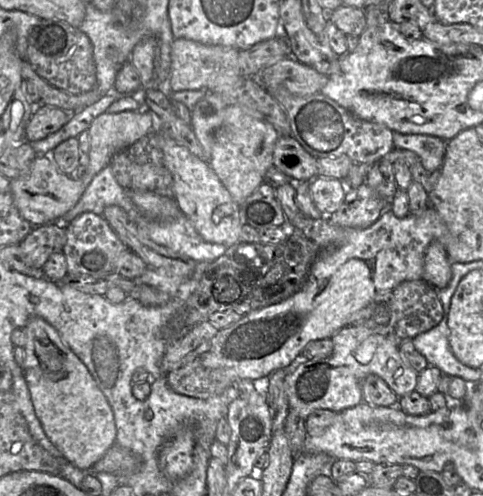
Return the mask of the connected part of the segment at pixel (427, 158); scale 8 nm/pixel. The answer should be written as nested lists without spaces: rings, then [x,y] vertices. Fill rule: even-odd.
[[[394,132],[394,147],[415,152],[423,167],[430,173],[442,167],[447,141],[423,134],[402,134]]]

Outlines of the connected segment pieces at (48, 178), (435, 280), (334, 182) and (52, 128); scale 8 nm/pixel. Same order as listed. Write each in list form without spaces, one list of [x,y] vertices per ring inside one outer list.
[[[37,155],[25,175],[10,180],[10,187],[20,215],[34,227],[38,227],[59,222],[79,201],[92,178],[87,173],[82,179],[73,179],[57,168],[50,155]]]
[[[433,240],[425,251],[423,279],[436,289],[444,288],[452,276],[451,264],[444,245]]]
[[[316,177],[310,181],[310,195],[315,207],[323,216],[334,213],[343,202],[347,185],[340,179]]]
[[[37,105],[25,129],[25,141],[33,143],[58,131],[72,118],[72,113],[56,106]]]

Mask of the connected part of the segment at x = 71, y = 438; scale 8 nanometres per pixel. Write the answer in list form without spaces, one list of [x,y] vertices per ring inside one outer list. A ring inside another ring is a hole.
[[[32,317],[25,332],[25,359],[21,368],[35,414],[63,458],[74,467],[89,471],[115,443],[112,408],[85,364],[64,344],[51,324],[41,317]]]

